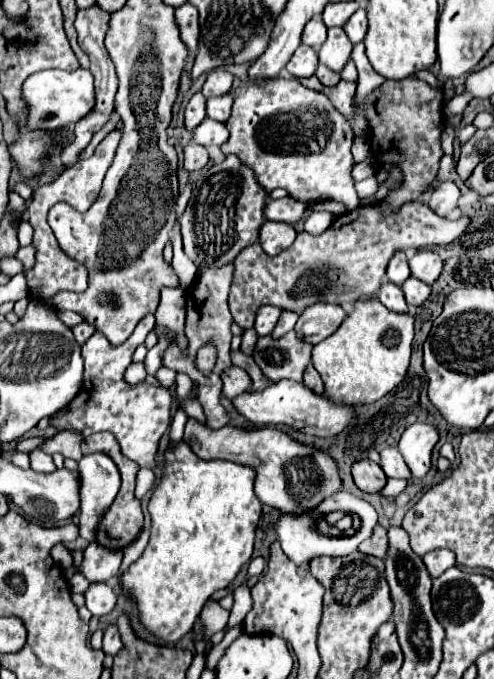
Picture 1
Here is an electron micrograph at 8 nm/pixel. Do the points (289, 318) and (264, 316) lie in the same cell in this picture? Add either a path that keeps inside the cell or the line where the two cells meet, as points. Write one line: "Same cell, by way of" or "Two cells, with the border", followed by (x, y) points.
Two cells, with the border (271, 335), (273, 333), (273, 330), (277, 327), (277, 324), (281, 319), (281, 314), (284, 311)

